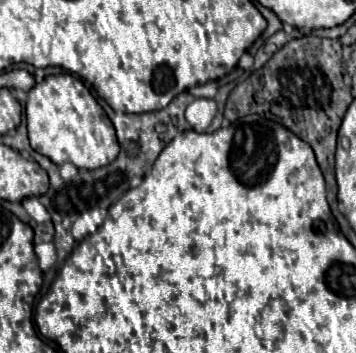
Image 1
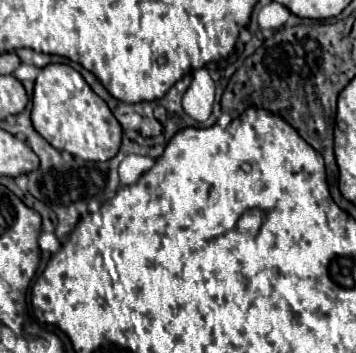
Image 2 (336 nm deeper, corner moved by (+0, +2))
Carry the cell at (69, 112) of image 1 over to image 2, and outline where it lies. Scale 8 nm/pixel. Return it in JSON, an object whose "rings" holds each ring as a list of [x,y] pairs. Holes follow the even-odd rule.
{"rings":[[[46,65],[36,83],[32,95],[32,125],[34,129],[58,151],[68,151],[84,161],[108,161],[112,159],[122,141],[122,129],[108,105],[90,89],[84,77],[70,65]]]}

